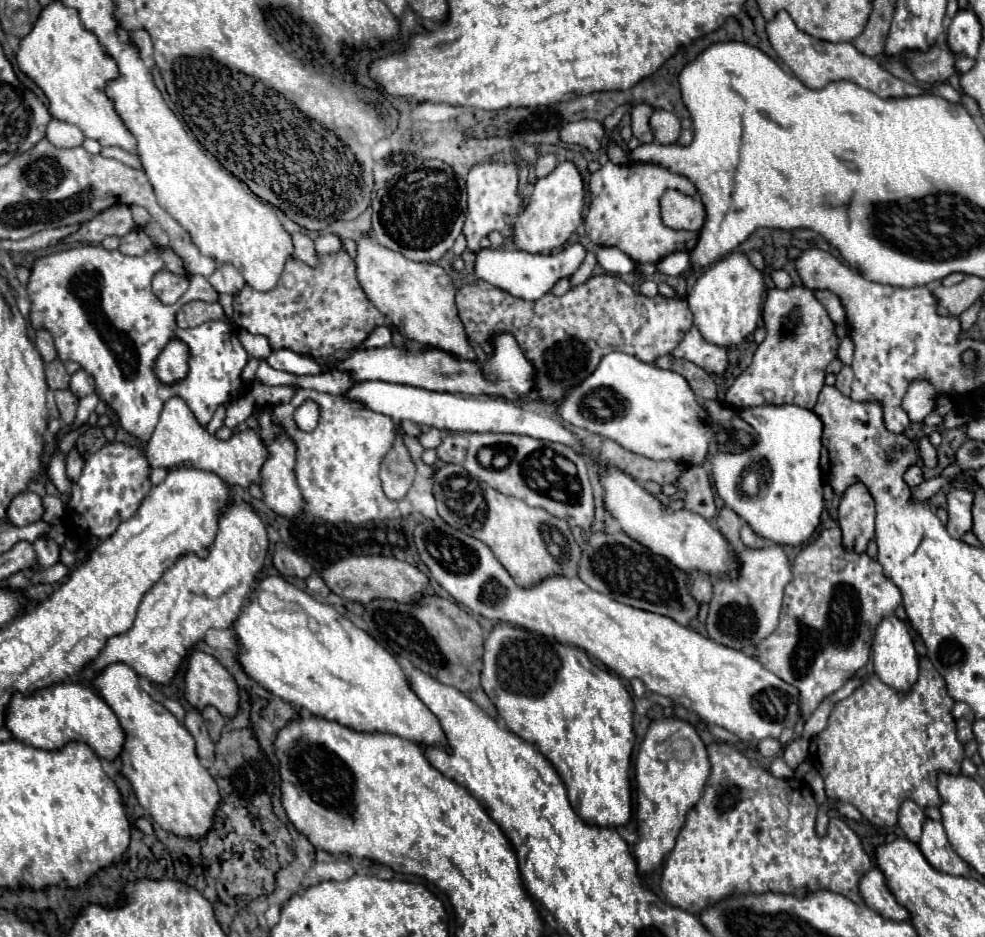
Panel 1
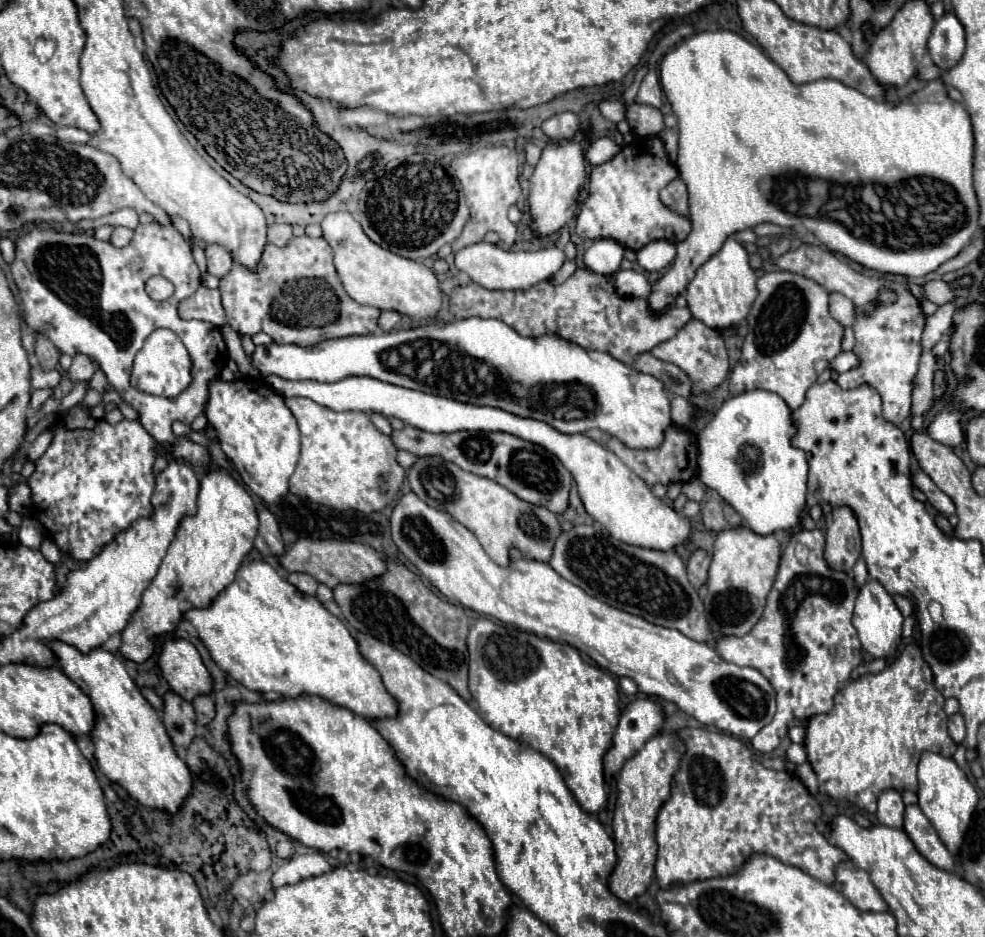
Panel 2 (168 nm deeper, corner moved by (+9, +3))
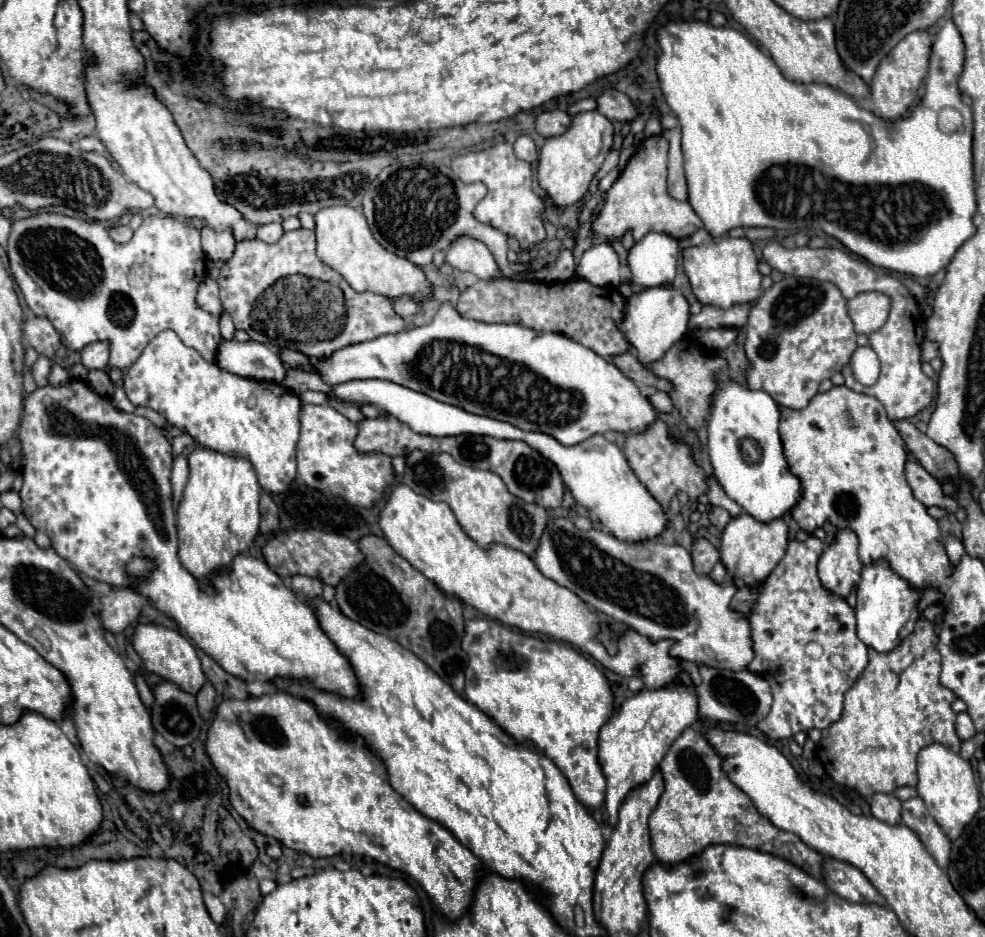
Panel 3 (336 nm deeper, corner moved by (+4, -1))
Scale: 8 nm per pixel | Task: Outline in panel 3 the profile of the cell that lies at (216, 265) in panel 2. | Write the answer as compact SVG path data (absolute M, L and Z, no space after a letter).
M202 226L200 234L202 234L202 250L212 262L224 264L232 258L234 246L236 246L236 240L232 238L232 234L228 234L228 232L216 234L208 226Z

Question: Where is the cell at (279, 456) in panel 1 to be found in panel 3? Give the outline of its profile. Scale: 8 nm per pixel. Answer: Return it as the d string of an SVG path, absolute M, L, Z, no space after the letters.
M164 330L144 348L142 356L126 372L124 390L128 394L128 400L134 406L154 408L172 426L178 426L184 432L188 432L202 446L222 454L248 458L248 462L252 464L258 476L258 484L262 486L262 490L270 494L282 494L292 484L296 476L296 444L300 434L298 414L302 402L296 394L288 392L284 386L274 382L248 380L230 374L218 368L216 364L208 364L194 348L184 346L184 342L172 330Z

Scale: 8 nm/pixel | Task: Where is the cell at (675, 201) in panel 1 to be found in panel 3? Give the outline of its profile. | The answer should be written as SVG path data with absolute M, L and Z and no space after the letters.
M680 128L664 130L662 136L670 142L670 152L668 152L668 194L674 200L686 202L688 192L686 192L686 178L684 178L684 166L682 166L682 150L680 150Z

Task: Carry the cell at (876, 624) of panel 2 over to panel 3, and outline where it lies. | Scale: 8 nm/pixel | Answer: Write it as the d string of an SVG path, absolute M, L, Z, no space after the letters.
M884 560L866 566L862 572L862 580L858 584L858 602L856 602L856 618L858 618L858 638L872 646L876 652L890 652L908 634L916 624L920 612L916 608L920 594L908 586L906 580L896 576Z

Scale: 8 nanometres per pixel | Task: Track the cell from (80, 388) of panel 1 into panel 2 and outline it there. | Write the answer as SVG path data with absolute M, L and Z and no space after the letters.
M77 354L77 356L73 358L71 368L67 370L67 376L69 376L73 382L91 380L91 376L93 376L95 368L97 368L97 364L95 364L89 356L85 356L85 354Z

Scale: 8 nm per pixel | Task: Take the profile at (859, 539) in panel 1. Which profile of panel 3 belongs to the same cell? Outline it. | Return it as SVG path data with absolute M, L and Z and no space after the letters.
M844 528L820 556L818 576L824 588L846 598L860 582L862 568L864 564L858 556L858 536L850 528Z

